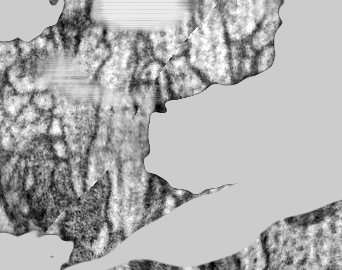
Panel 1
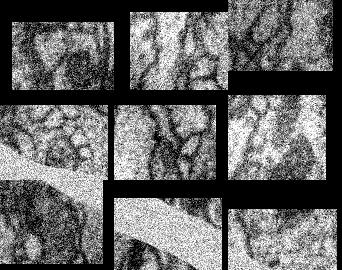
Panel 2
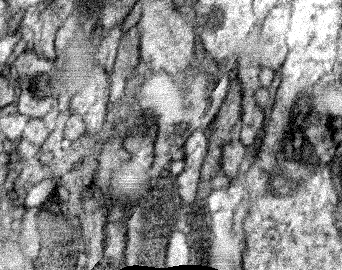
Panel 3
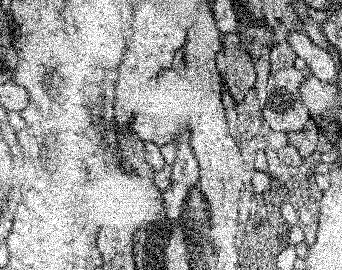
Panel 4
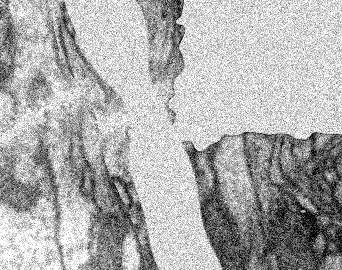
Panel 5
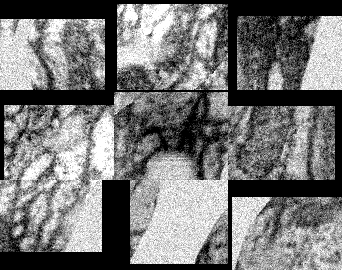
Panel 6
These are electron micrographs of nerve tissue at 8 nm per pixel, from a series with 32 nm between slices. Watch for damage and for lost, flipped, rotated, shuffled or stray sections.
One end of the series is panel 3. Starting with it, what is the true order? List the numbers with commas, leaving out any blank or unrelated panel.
3, 6, 5, 4, 1, 2

